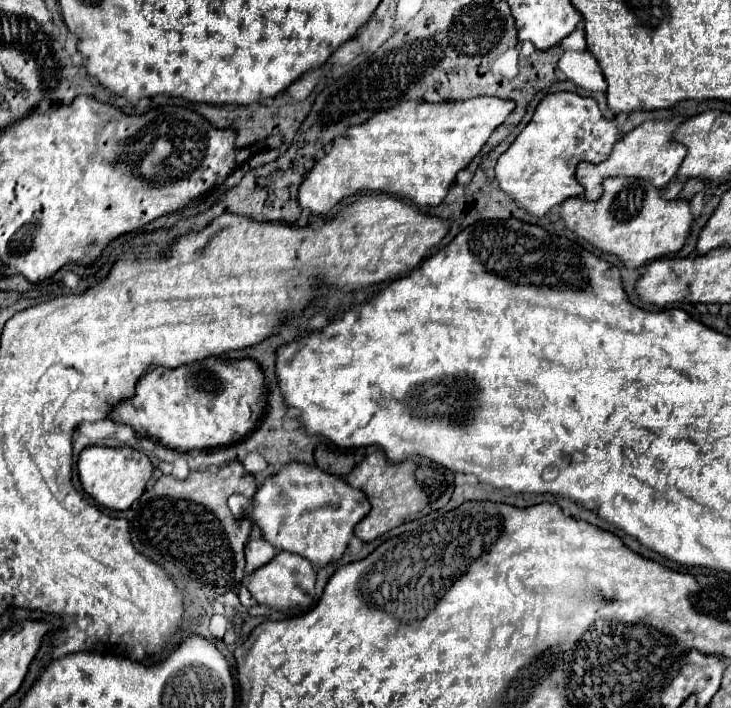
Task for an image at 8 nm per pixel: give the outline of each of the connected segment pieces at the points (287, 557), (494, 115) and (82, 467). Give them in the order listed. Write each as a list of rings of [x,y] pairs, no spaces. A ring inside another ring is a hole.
[[[281,551],[265,567],[247,577],[247,589],[259,605],[267,605],[291,615],[305,613],[315,599],[315,567],[307,559],[301,559],[301,555]]]
[[[473,97],[467,101],[447,101],[447,103],[409,101],[399,103],[393,111],[379,111],[369,121],[357,127],[349,127],[347,135],[337,139],[333,143],[333,149],[321,161],[315,163],[315,167],[307,173],[299,189],[299,205],[315,215],[327,215],[345,197],[353,197],[359,191],[373,191],[373,193],[381,191],[407,197],[421,207],[425,205],[437,207],[449,193],[449,187],[455,183],[457,173],[473,161],[473,157],[489,141],[491,133],[507,119],[507,115],[513,109],[515,101],[511,99]]]
[[[87,447],[81,451],[77,461],[77,473],[83,489],[105,509],[125,511],[137,501],[155,467],[151,459],[133,447]]]

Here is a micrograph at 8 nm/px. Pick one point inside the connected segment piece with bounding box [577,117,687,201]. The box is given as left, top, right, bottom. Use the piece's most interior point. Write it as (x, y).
(648, 152)

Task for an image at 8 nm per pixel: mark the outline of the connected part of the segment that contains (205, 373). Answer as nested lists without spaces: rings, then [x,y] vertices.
[[[209,357],[177,369],[157,367],[143,375],[137,383],[137,395],[119,403],[111,419],[177,451],[227,447],[257,427],[263,415],[263,395],[265,377],[257,361]]]

